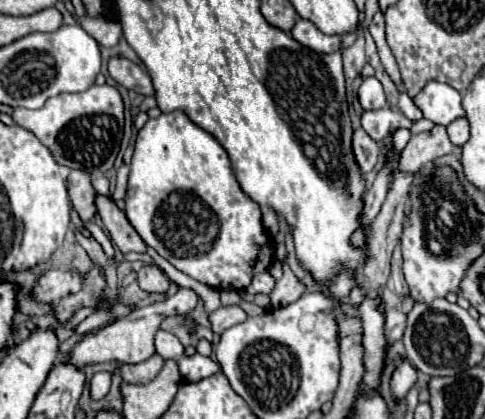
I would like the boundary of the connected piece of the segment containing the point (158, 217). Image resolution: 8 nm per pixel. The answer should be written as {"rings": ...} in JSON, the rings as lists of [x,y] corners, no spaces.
{"rings":[[[182,111],[162,113],[138,131],[130,163],[126,217],[146,245],[156,249],[178,271],[216,289],[246,289],[256,273],[272,263],[272,241],[262,227],[260,207],[240,189],[226,149]]]}

